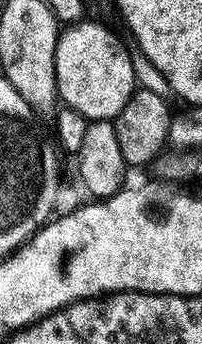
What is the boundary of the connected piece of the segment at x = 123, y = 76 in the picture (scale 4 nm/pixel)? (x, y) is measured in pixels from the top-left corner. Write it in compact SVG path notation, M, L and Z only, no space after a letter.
M82 20L60 31L57 51L54 56L54 76L57 78L57 91L60 101L66 107L82 114L94 122L116 120L119 112L127 108L133 91L138 89L136 68L133 66L133 54L111 31L97 22Z

